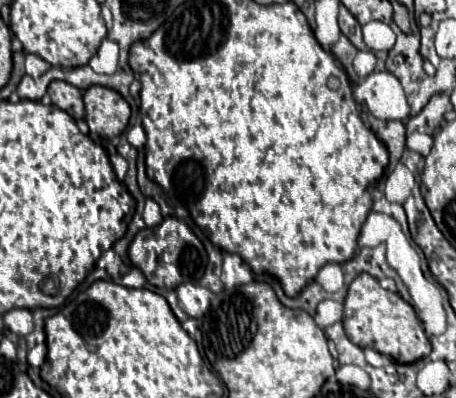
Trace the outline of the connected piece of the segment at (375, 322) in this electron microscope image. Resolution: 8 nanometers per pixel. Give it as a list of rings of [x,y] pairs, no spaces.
[[[360,274],[348,286],[348,296],[344,300],[344,330],[348,338],[360,348],[374,348],[394,362],[412,364],[430,354],[430,342],[416,318],[414,308],[402,300],[398,294],[384,290],[376,278],[370,274]]]

